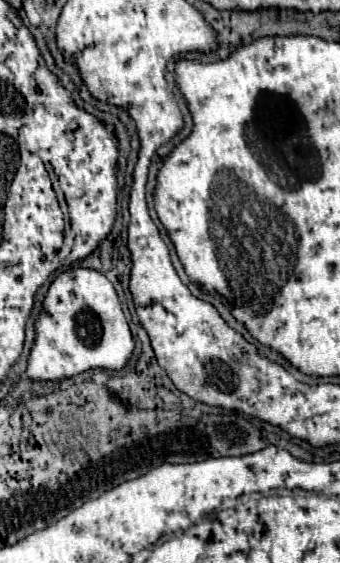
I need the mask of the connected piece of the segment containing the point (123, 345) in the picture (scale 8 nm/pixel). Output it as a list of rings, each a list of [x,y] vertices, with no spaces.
[[[92,268],[60,272],[44,296],[44,312],[34,322],[34,346],[28,358],[32,380],[72,378],[88,368],[120,370],[134,350],[134,340],[112,282]]]

